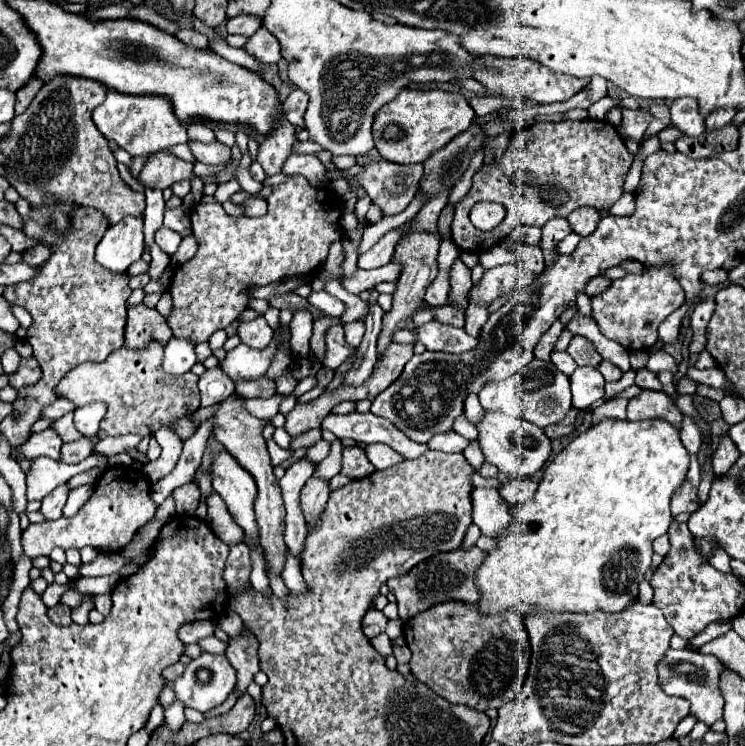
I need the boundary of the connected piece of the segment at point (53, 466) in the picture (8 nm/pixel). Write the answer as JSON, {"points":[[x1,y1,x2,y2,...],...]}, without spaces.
{"points":[[90,454,86,460,78,462,78,464,60,464,58,460,52,458,36,458,34,466,30,470,30,474,26,476,26,486,28,486,28,500,42,500,44,496,48,496,56,486,68,482,72,476,92,470,100,466,100,470,108,468,108,460,104,456,96,456]]}

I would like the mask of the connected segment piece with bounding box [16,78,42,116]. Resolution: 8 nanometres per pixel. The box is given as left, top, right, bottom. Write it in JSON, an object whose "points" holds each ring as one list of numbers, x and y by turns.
{"points":[[32,78,24,88,20,88,16,92,16,116,20,116,28,106,30,102,34,100,36,92,42,88,42,80,40,78]]}

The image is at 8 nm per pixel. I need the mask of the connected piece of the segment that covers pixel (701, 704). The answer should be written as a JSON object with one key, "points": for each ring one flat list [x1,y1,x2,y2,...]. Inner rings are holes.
{"points":[[668,650,658,662,658,684,668,696,682,696,690,700,690,714,694,714,696,720,704,722,706,726,712,726,716,720,722,718,722,708,724,708,724,702,718,694,718,680,722,674,722,666,724,664,716,656,706,656,706,654,692,652,692,650,690,652,688,650],[680,664,692,664,696,672,702,672,702,674,698,678,688,676,688,674,678,674,676,668]]}

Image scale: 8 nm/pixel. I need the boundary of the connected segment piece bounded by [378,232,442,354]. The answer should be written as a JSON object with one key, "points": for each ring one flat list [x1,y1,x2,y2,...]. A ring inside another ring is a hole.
{"points":[[410,232,410,234,404,234,400,238,400,242,396,244,392,260,402,266,402,272,400,272,400,278,398,278,398,288,394,292,392,310,382,320,382,332,378,336,378,354,380,354,380,350,384,350,390,344,390,336,392,336,394,330,406,328,406,324,404,324,406,316,418,308,418,302,422,302,426,286,432,284,432,280,438,276,438,260,436,258,438,258,440,242,442,242,442,238,438,234,432,234,432,232],[421,272,425,272,424,284,422,286]]}

